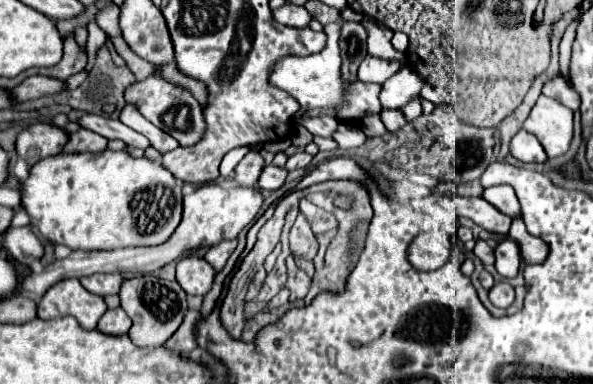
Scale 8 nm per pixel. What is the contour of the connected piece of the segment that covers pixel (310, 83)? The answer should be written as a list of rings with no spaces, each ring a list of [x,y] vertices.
[[[336,24],[324,26],[327,36],[327,45],[320,54],[312,54],[306,58],[296,58],[288,56],[286,60],[280,60],[270,74],[270,82],[284,92],[288,92],[296,102],[300,104],[302,110],[312,110],[312,108],[334,108],[336,118],[340,122],[354,122],[360,124],[366,116],[380,114],[382,104],[378,100],[382,84],[372,84],[372,82],[346,82],[342,78],[342,58],[340,55],[339,39],[340,28]]]

